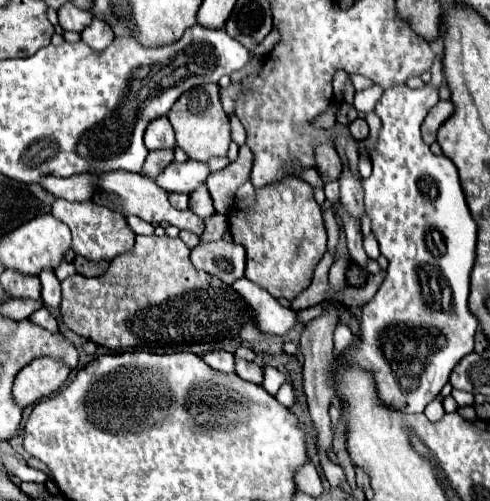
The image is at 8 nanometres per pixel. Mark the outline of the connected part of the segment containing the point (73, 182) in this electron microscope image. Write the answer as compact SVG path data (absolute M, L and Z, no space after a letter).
M77 174L69 178L45 176L39 180L39 184L55 198L63 198L69 202L83 202L83 200L89 200L93 194L93 176L89 174Z

